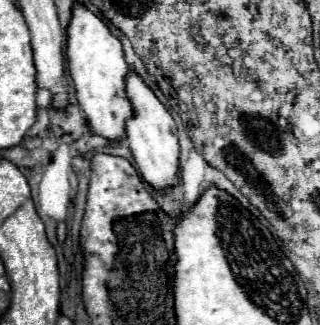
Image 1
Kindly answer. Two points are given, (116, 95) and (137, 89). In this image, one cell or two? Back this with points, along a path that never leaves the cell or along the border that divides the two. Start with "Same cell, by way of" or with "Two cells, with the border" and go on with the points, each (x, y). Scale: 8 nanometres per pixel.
Two cells, with the border (126, 143), (127, 122), (130, 119), (133, 119), (135, 115), (131, 99), (128, 99), (128, 94), (125, 88), (127, 83), (127, 76), (130, 69)

